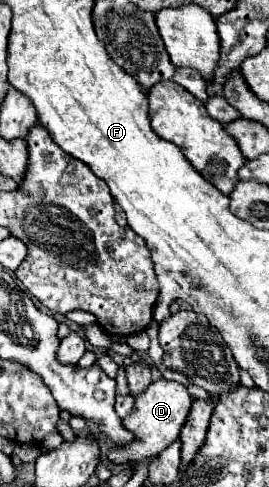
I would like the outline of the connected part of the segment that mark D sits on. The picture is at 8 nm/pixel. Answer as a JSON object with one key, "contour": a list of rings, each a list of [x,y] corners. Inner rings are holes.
{"contour":[[[158,379],[150,383],[146,391],[142,391],[142,395],[134,397],[134,409],[122,419],[122,425],[126,425],[126,429],[130,429],[130,433],[134,433],[138,441],[134,441],[134,445],[120,445],[108,451],[106,459],[114,465],[126,465],[126,463],[140,463],[156,457],[162,449],[166,449],[172,441],[178,439],[180,429],[186,423],[190,405],[192,405],[192,399],[184,385],[168,379]]]}

